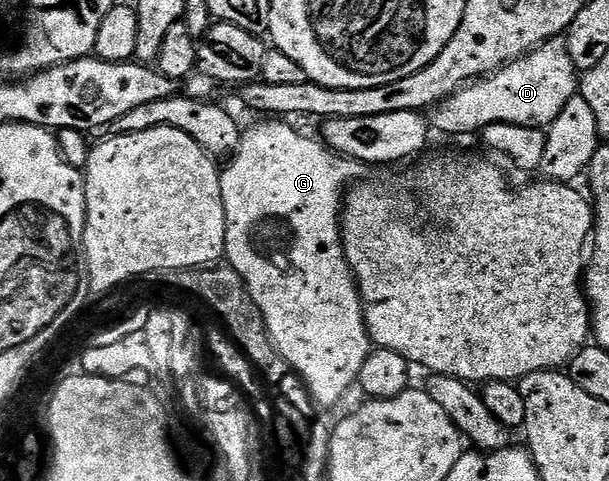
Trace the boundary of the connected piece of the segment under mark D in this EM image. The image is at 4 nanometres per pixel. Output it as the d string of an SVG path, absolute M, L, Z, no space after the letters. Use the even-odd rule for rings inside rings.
M563 36L551 37L549 41L538 46L517 61L503 65L495 73L481 77L465 84L463 89L451 93L445 101L439 101L427 110L426 116L429 126L440 133L476 133L479 134L486 127L494 123L514 123L518 127L534 127L544 129L554 123L566 103L578 93L578 70L570 59L568 42Z

